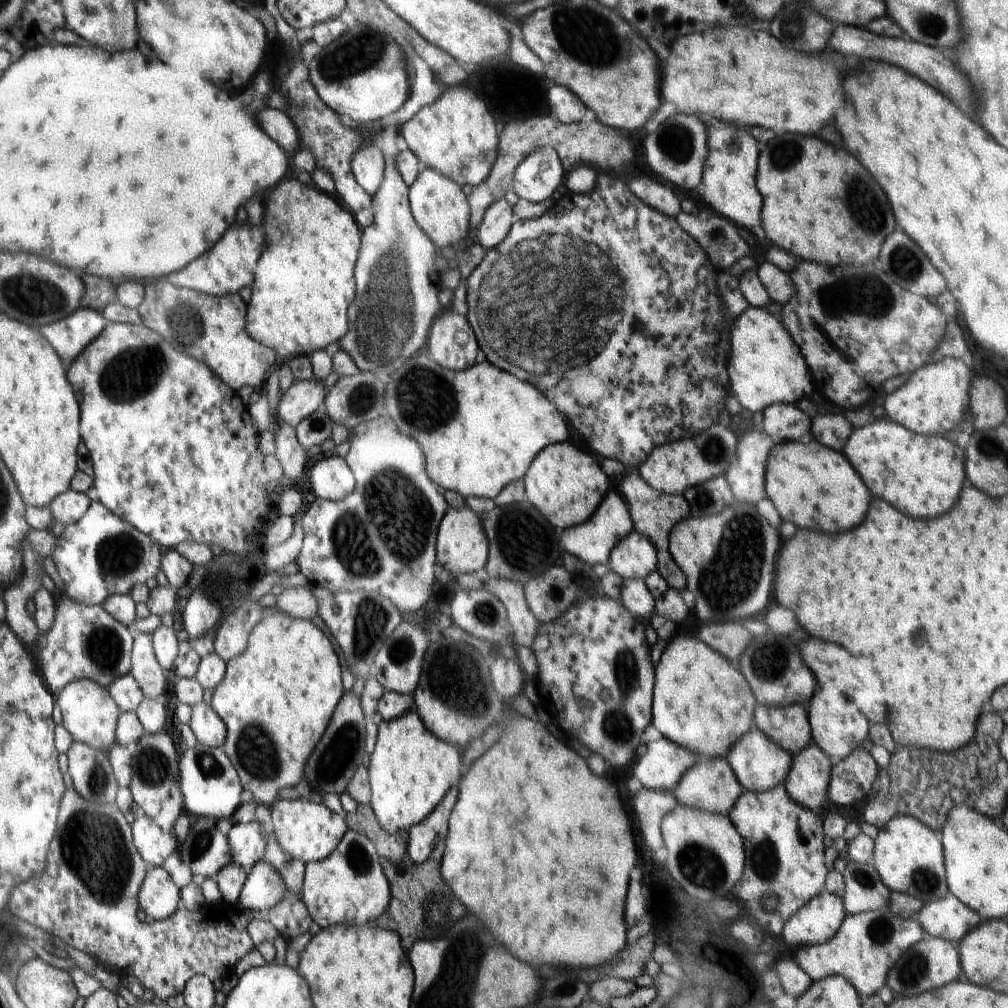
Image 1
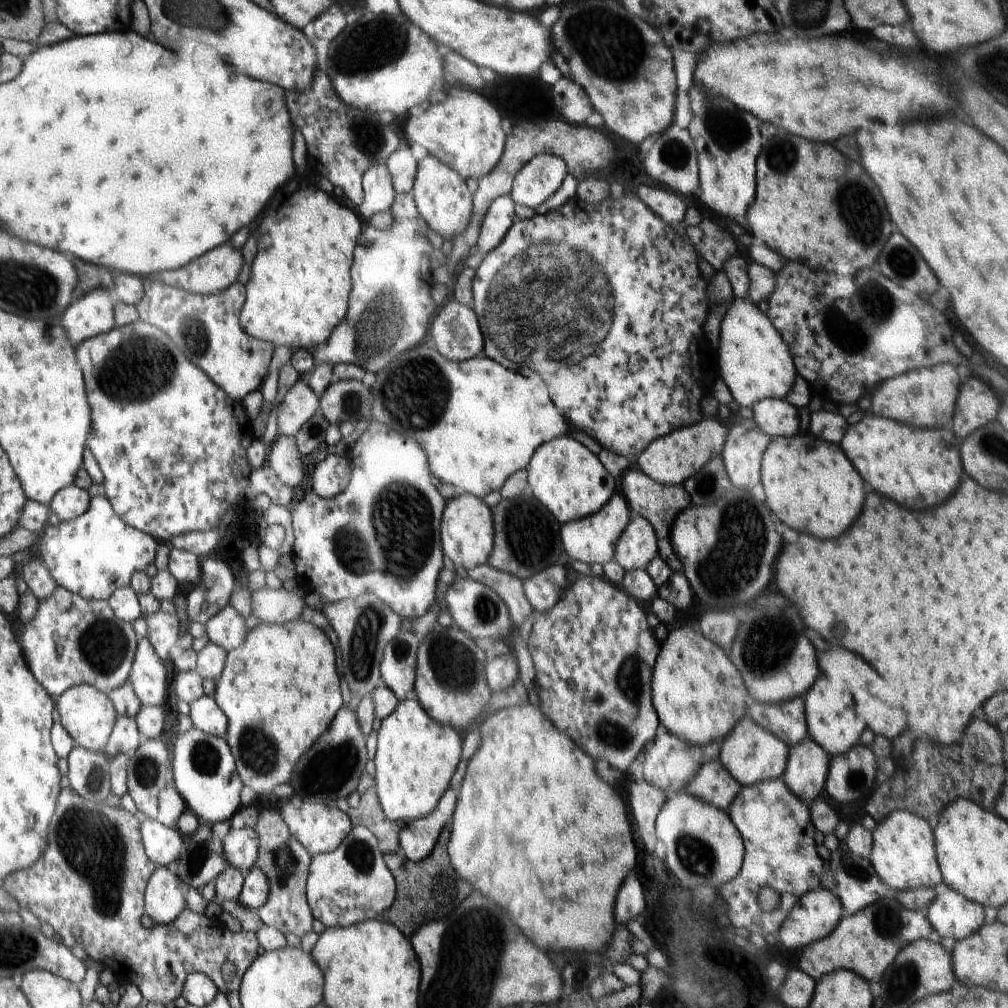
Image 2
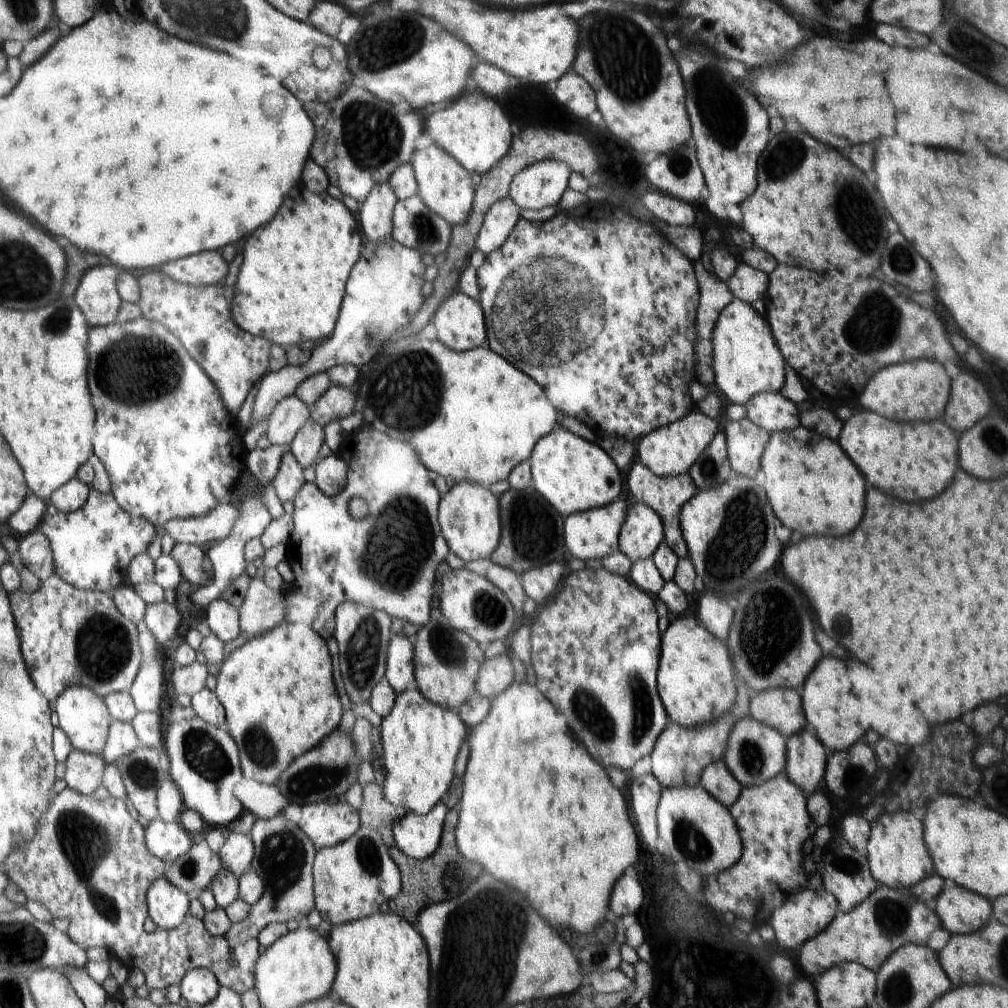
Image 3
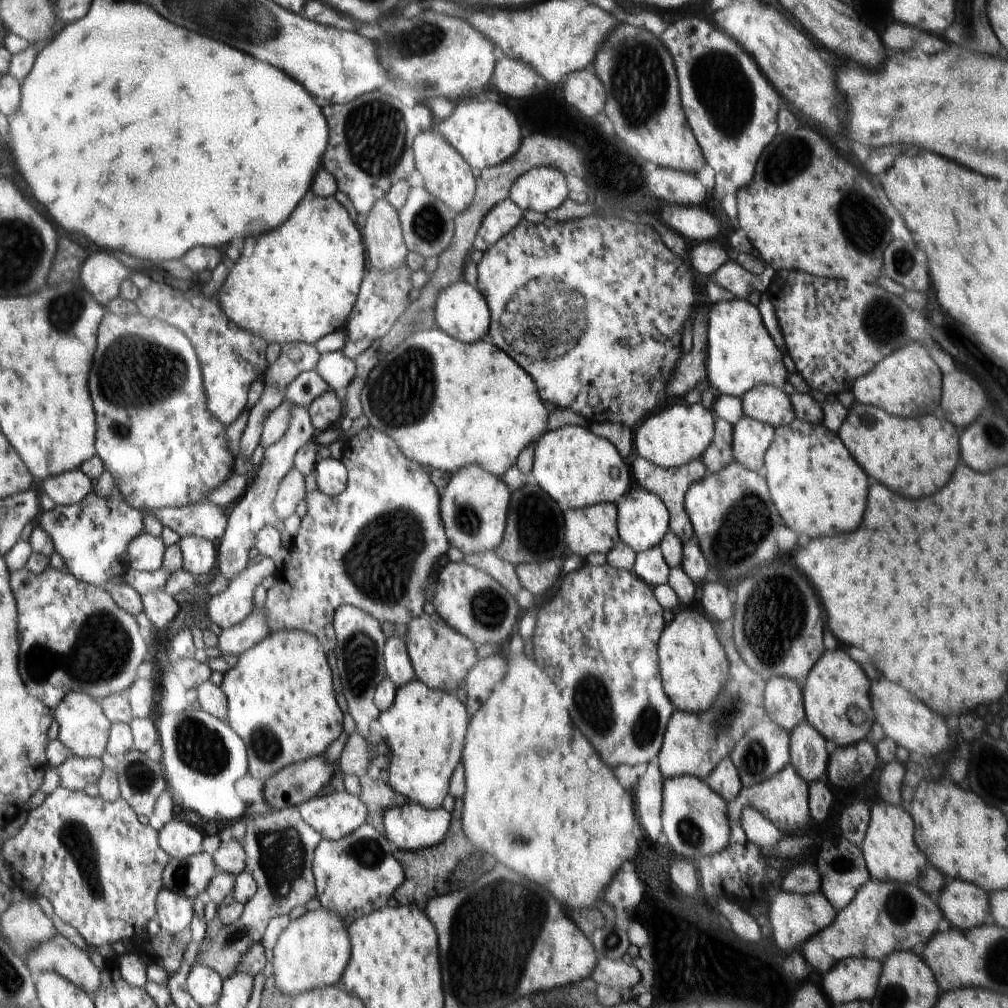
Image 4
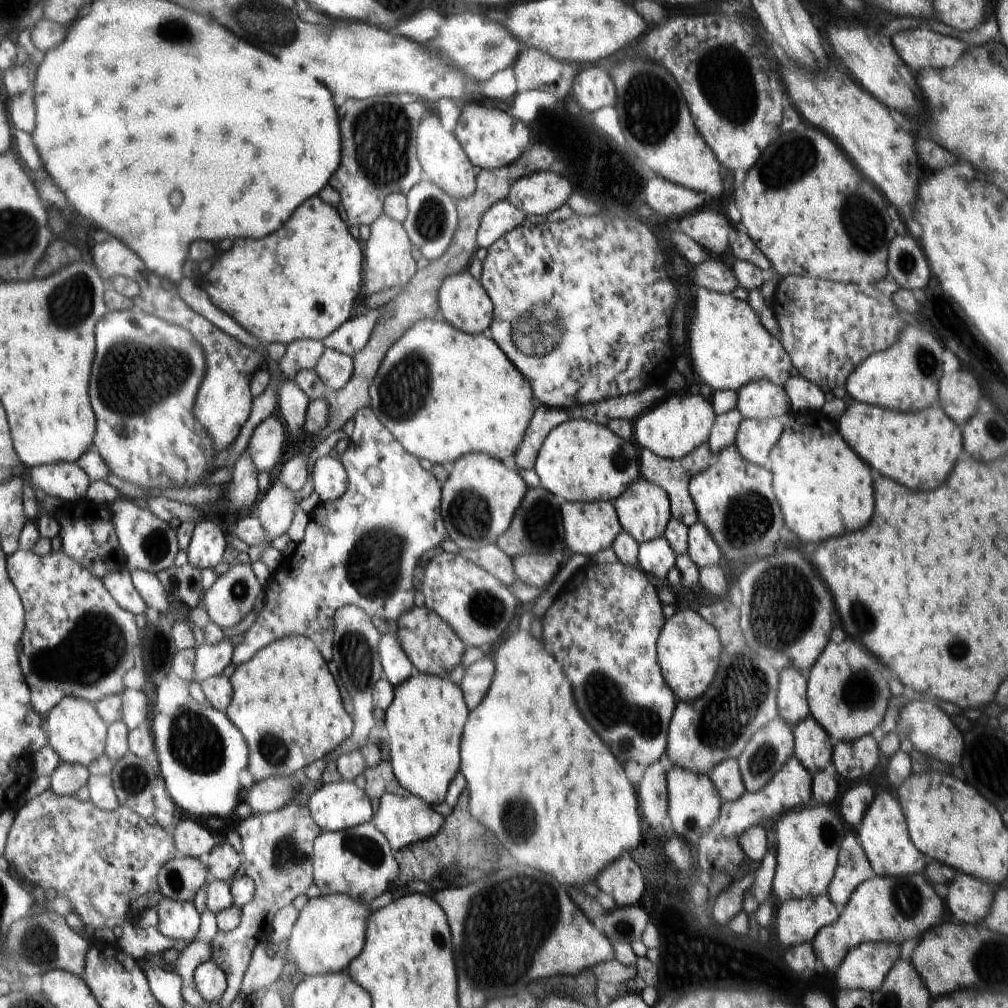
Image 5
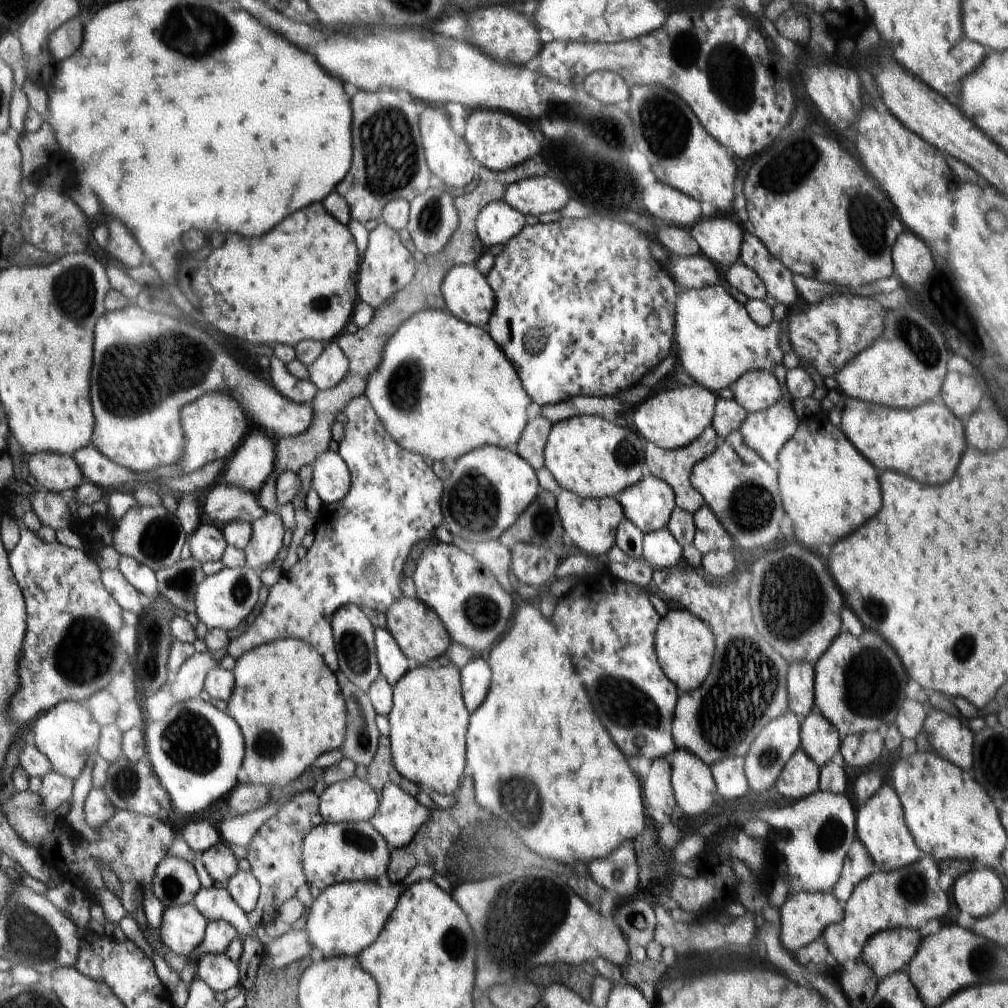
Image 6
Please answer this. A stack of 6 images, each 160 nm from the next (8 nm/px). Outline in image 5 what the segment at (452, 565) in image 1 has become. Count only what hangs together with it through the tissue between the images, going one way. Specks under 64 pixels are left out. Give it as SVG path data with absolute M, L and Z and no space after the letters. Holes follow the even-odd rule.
M488 453L469 454L449 465L448 479L442 493L442 514L450 538L461 550L494 545L512 524L528 486L518 475Z

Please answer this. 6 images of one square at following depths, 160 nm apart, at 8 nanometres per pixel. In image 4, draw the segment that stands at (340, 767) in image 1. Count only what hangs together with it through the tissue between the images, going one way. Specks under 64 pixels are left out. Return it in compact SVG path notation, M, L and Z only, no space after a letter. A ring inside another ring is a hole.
M322 756L306 758L304 762L286 766L264 781L264 800L274 811L302 805L317 796L336 772L340 772L338 767L330 766Z

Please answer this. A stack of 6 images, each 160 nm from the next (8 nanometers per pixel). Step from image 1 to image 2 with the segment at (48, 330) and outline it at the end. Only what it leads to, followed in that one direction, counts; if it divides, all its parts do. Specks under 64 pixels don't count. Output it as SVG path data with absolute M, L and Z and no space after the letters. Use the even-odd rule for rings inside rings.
M94 289L78 299L61 316L61 325L74 346L98 335L109 333L117 326L115 302L110 302L108 289Z

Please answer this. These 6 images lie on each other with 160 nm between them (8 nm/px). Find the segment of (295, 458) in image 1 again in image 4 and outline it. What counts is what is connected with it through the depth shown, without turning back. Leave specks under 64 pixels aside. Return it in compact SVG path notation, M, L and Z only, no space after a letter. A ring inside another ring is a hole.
M292 470L278 486L274 498L274 512L284 522L296 512L296 507L307 496L304 477L298 470Z

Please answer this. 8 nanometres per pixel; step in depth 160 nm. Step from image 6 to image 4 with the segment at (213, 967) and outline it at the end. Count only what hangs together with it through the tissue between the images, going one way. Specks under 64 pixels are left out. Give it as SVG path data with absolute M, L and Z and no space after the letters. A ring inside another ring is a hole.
M196 964L184 981L184 990L190 993L199 1007L214 1007L221 1000L225 980L212 968Z

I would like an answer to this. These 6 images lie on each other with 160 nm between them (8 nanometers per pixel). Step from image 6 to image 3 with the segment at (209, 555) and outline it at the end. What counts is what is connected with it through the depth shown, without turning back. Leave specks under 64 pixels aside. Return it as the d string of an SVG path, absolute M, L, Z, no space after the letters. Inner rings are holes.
M176 543L171 551L170 556L179 564L182 576L198 587L207 575L202 570L202 562L204 562L204 552L200 545L189 545L186 543Z

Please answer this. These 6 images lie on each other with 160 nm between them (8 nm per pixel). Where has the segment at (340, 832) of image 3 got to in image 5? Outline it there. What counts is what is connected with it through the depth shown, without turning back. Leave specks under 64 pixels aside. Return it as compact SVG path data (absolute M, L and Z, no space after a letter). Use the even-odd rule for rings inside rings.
M337 781L330 784L322 784L315 791L307 806L314 822L325 831L341 831L350 829L364 823L372 822L374 816L373 805L369 799L369 795L364 789L356 787L354 782Z

